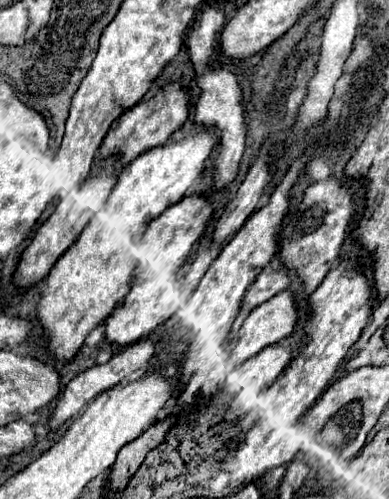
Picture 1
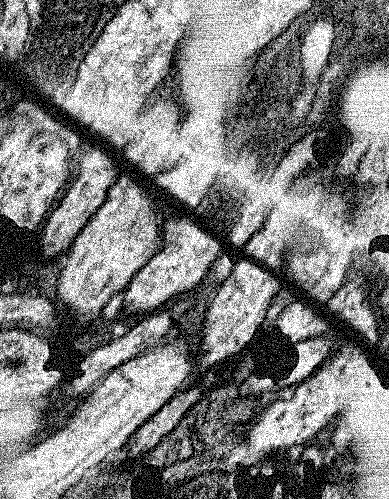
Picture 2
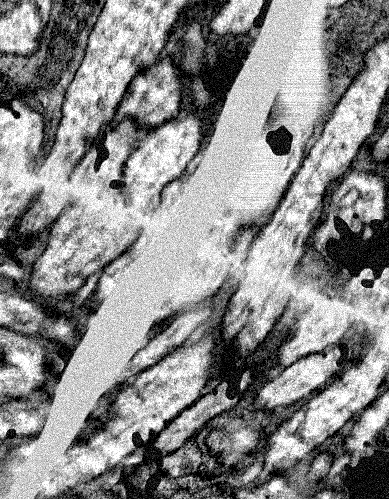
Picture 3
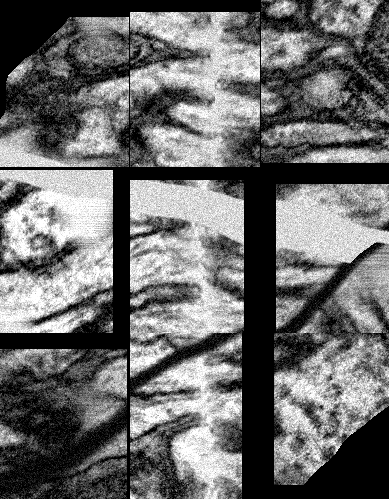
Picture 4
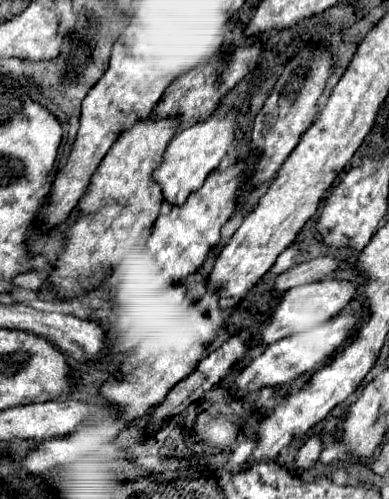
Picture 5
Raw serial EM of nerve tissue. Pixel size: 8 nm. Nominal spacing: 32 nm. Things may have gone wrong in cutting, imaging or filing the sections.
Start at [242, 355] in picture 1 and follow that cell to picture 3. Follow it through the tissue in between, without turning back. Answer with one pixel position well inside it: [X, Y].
[328, 321]

